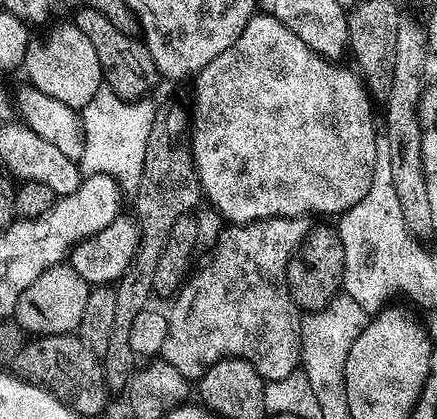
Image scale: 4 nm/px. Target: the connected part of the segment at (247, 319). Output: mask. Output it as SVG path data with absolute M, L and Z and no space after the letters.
M292 215L290 219L261 219L258 223L240 223L238 225L224 226L224 231L220 233L219 240L216 241L216 251L207 259L207 264L203 268L196 270L194 274L188 278L187 282L179 288L174 296L173 302L170 304L171 311L167 315L169 321L169 337L165 339L161 358L169 365L173 365L173 369L177 369L177 373L181 373L188 381L194 380L196 377L205 374L209 368L217 361L222 359L244 359L249 361L257 369L257 373L264 381L281 381L282 378L289 377L290 374L298 372L301 367L301 325L303 324L301 312L296 303L291 300L289 293L289 285L287 284L287 262L291 259L292 251L297 250L303 239L311 231L313 223L309 221L307 215Z

